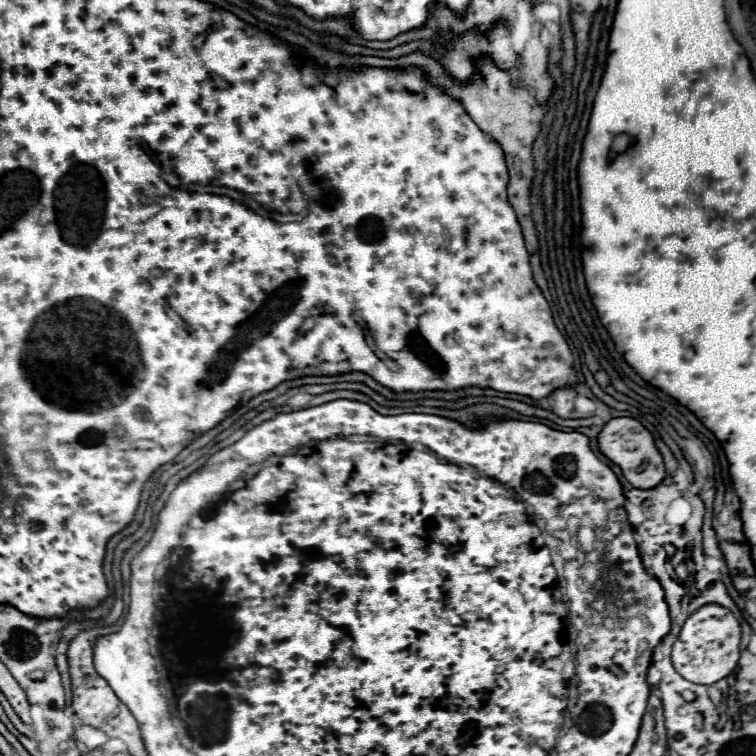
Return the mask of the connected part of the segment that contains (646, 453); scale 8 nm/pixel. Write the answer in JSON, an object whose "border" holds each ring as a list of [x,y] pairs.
{"border":[[[618,417],[611,419],[600,432],[597,438],[600,452],[614,464],[622,468],[624,478],[634,486],[634,488],[654,488],[658,486],[666,472],[664,472],[664,460],[662,454],[658,452],[652,434],[640,424],[640,422],[630,417]]]}

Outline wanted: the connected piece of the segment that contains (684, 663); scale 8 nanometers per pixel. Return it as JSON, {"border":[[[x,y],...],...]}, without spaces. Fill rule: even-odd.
{"border":[[[706,604],[696,610],[682,626],[678,640],[672,646],[672,664],[680,676],[696,684],[714,684],[726,678],[738,664],[740,656],[740,624],[734,614],[718,604]]]}

